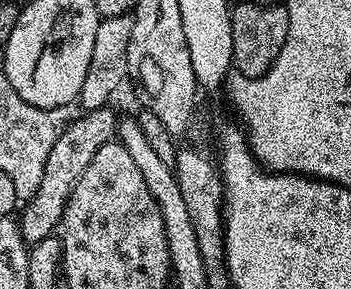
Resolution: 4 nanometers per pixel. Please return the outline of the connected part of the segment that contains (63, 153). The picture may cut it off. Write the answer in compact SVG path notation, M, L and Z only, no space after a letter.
M111 106L95 107L93 111L84 111L69 125L61 130L54 141L54 149L50 149L50 157L46 157L46 170L42 173L42 181L38 185L38 193L23 204L18 215L20 232L25 244L31 245L50 237L64 222L66 201L70 197L72 187L94 161L94 153L102 149L102 145L113 142L118 135L118 115L111 111Z

